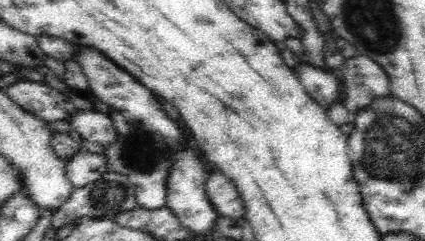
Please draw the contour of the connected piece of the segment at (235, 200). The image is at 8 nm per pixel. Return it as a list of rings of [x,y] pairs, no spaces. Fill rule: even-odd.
[[[214,171],[206,181],[206,195],[218,215],[239,219],[245,215],[245,208],[234,183],[222,172]]]

